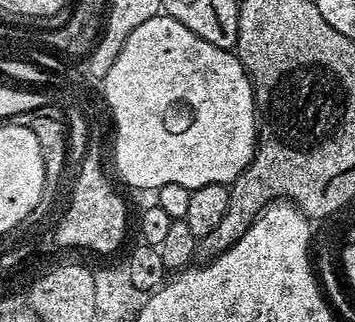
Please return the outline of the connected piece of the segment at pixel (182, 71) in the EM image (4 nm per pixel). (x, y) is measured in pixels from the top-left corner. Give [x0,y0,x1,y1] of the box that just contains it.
[105,16,259,190]

